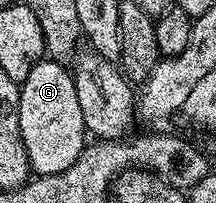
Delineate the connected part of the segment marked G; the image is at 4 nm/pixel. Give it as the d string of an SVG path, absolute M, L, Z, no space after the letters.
M42 60L34 64L34 68L30 68L30 76L26 76L19 87L18 124L28 157L29 171L36 176L66 172L66 168L70 168L70 164L78 160L86 145L81 105L78 104L78 88L71 69L62 62Z

